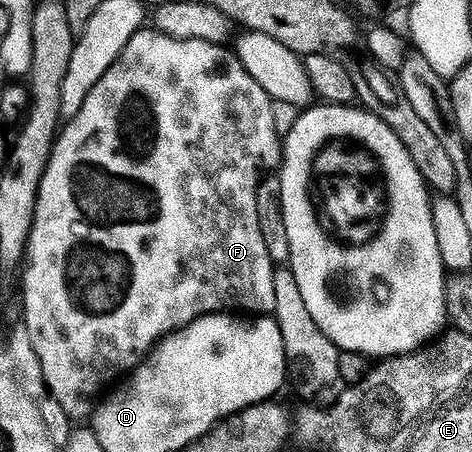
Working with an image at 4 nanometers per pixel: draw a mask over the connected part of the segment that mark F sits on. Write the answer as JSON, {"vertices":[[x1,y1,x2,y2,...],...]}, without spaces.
{"vertices":[[152,29,137,31,129,38,107,73,103,73,103,77,95,81,95,89,87,93,87,101,83,101,79,113,67,120,53,141,53,152,49,154,37,190,31,233,25,246,21,303,25,306,23,324,30,334,39,365,42,366,43,381,70,420,88,420,93,414,94,400,102,394,101,386,104,383,111,382,116,375,124,376,132,372,166,335,178,331,191,321,204,315,225,312,252,313,258,316,271,313,275,309,275,264,267,253,267,245,263,245,263,233,259,233,255,192,263,173,280,164,283,143,273,122,273,100,265,92,263,85,259,85,259,81,255,81,255,77,251,77,251,73,243,69,236,54,227,48,228,46,208,43,202,39,167,37,161,31]]}

